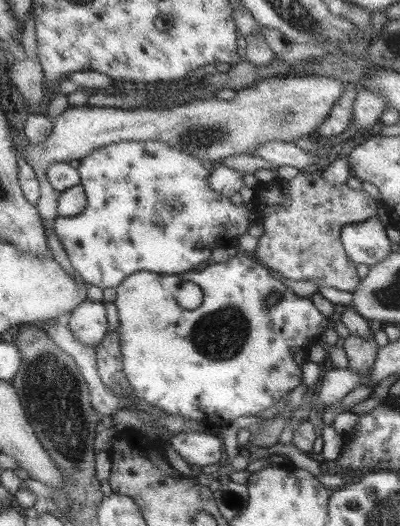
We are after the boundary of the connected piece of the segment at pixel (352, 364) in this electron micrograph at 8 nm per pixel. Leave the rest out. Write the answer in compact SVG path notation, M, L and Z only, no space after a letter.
M355 334L340 340L340 345L347 357L347 368L358 374L366 374L373 366L376 352L379 350L372 337L359 338Z

